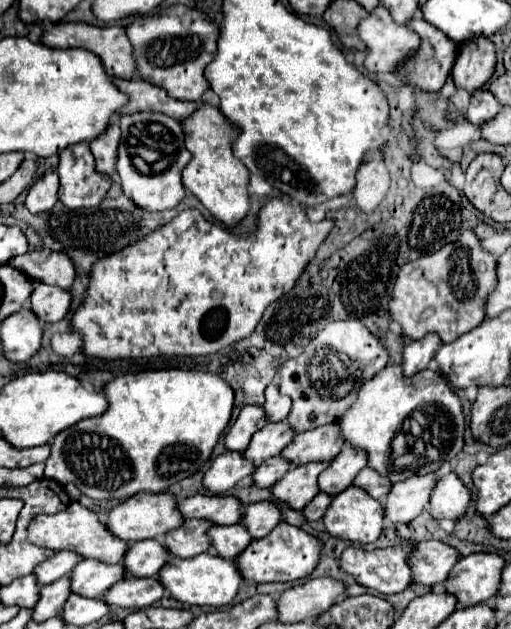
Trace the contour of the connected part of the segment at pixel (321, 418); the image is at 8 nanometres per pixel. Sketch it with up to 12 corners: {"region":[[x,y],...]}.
{"region":[[361,320],[327,324],[277,372],[305,432],[389,362]]}

